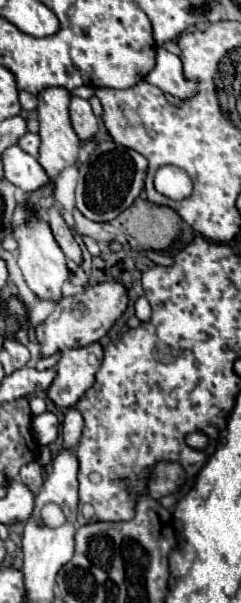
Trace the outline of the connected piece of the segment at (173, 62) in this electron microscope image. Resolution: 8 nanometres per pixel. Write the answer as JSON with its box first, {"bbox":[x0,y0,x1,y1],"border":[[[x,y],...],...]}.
{"bbox":[146,47,198,101],"border":[[[158,47],[156,67],[146,75],[146,81],[162,89],[164,93],[178,97],[180,101],[192,99],[198,93],[198,83],[184,77],[180,57],[174,53],[168,53],[164,47]]]}

